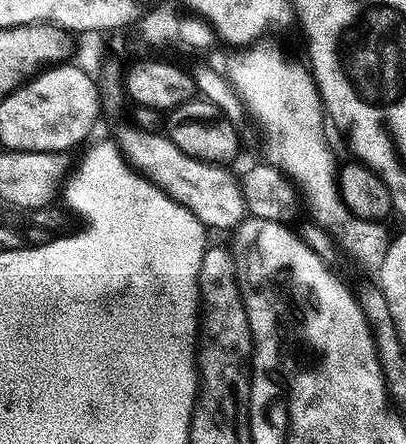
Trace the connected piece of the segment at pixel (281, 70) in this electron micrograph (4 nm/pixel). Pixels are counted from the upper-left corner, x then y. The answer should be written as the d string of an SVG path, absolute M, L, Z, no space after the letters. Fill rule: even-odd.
M253 44L251 47L244 47L233 59L226 70L226 76L240 97L247 116L252 117L255 125L260 131L262 149L265 162L282 170L296 186L297 192L309 211L309 218L321 225L333 238L341 254L353 257L364 269L379 270L382 259L386 259L386 251L390 242L388 225L379 221L367 221L358 219L346 207L346 203L340 197L339 168L332 147L326 135L326 114L323 108L323 101L317 91L316 81L312 72L301 62L298 63L292 57L287 57L276 45Z

